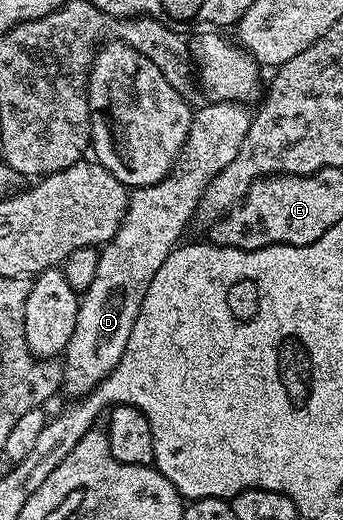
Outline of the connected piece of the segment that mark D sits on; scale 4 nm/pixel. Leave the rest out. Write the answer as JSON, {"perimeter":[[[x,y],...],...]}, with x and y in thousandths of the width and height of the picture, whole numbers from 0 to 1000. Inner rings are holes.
{"perimeter":[[[624,194],[615,200],[569,212],[551,260],[493,335],[455,356],[394,360],[376,369],[356,431],[344,435],[321,465],[286,485],[292,510],[280,510],[280,535],[271,537],[268,548],[257,548],[251,560],[236,562],[222,602],[222,633],[210,633],[210,656],[198,656],[187,688],[178,692],[178,750],[216,760],[204,763],[236,763],[277,752],[321,723],[321,708],[350,702],[350,687],[362,687],[362,671],[373,663],[373,648],[385,648],[385,625],[397,625],[420,563],[431,563],[431,548],[455,517],[466,517],[466,510],[478,510],[478,502],[504,487],[507,477],[522,473],[534,458],[531,442],[574,412],[595,365],[697,294],[700,279],[723,256],[732,215],[708,200],[644,194]],[[391,521],[414,521],[414,537],[391,537]]]}

